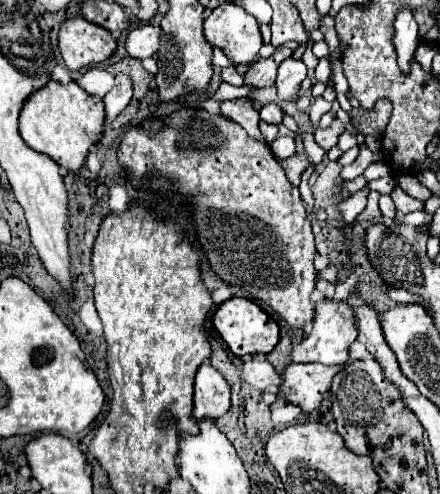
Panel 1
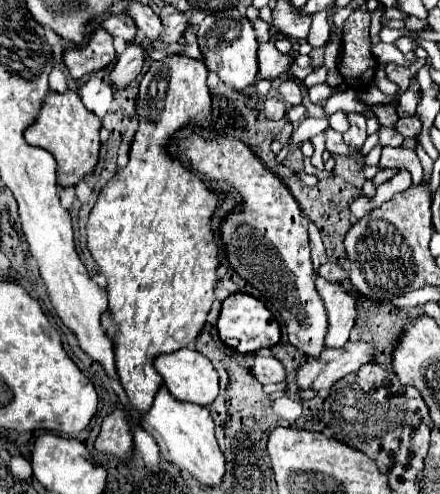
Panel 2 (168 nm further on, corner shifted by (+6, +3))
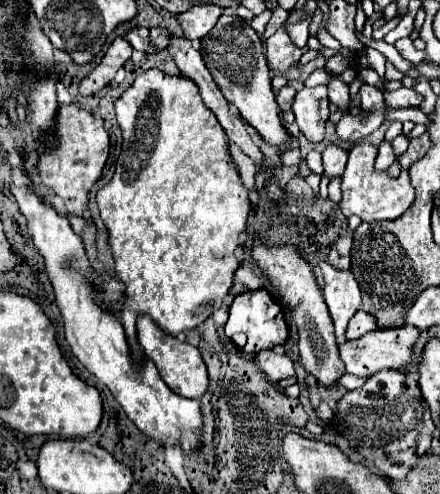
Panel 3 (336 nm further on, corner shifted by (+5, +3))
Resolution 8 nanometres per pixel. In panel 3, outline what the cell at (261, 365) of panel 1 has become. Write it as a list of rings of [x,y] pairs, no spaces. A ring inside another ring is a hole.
[[[264,349],[258,353],[258,365],[264,371],[266,379],[278,383],[280,379],[294,375],[294,363],[286,353],[276,353],[274,349]]]

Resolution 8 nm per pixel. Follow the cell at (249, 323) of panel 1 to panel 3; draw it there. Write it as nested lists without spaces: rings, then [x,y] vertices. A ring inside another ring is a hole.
[[[264,289],[246,291],[246,293],[238,295],[230,307],[230,317],[228,317],[228,323],[224,329],[226,329],[228,337],[232,337],[234,333],[244,333],[248,337],[248,343],[244,345],[246,353],[270,349],[270,347],[276,347],[288,339],[288,325],[286,325],[282,307]]]

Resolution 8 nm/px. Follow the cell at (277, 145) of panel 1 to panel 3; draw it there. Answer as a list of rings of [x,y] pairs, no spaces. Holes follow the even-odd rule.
[[[284,149],[282,151],[282,163],[284,165],[300,165],[300,163],[304,163],[304,157],[300,155],[298,149]]]

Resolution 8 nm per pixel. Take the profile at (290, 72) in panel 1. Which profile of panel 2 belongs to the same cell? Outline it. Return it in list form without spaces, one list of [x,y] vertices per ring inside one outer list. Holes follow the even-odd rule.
[[[291,79],[287,81],[281,81],[279,87],[277,87],[277,97],[283,99],[287,105],[299,105],[301,103],[301,91],[299,91],[299,85]]]

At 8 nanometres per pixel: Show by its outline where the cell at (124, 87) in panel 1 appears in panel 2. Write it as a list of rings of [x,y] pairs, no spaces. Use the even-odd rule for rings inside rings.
[[[131,43],[117,59],[115,67],[109,71],[109,81],[113,89],[125,89],[139,73],[145,61],[145,53],[139,43]]]

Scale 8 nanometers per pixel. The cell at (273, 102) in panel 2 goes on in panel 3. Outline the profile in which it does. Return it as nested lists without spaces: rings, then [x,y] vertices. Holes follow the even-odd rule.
[[[286,85],[286,87],[282,87],[282,89],[278,91],[276,101],[278,101],[278,105],[280,105],[280,109],[282,109],[282,111],[288,111],[288,109],[292,107],[294,95],[296,95],[296,89],[294,89],[294,87],[290,87],[290,85]]]

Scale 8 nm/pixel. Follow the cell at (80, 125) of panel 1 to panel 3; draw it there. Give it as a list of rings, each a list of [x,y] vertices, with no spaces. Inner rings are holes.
[[[64,105],[58,109],[56,119],[56,137],[58,145],[46,149],[44,155],[38,159],[40,179],[46,187],[54,191],[54,195],[62,197],[70,215],[84,217],[88,209],[88,193],[94,183],[100,179],[104,163],[110,153],[110,137],[104,127],[102,119],[96,119],[92,113],[78,109],[76,105]]]

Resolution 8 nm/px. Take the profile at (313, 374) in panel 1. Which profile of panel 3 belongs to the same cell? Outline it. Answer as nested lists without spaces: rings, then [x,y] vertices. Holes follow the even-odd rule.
[[[404,325],[400,329],[376,329],[354,341],[340,345],[340,359],[346,365],[346,373],[366,377],[382,369],[402,369],[412,361],[412,347],[420,337],[420,329],[414,325]]]

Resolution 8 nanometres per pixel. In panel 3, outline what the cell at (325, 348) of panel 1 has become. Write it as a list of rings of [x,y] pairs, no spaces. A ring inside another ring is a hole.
[[[328,261],[319,263],[319,267],[326,281],[322,293],[336,327],[336,339],[338,343],[344,343],[348,321],[360,309],[360,287],[352,271],[340,271],[332,267]]]

